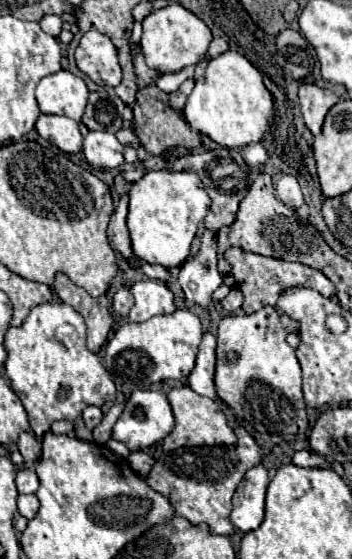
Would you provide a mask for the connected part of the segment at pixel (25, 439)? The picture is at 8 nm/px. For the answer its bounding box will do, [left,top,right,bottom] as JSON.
[17,432,41,464]

